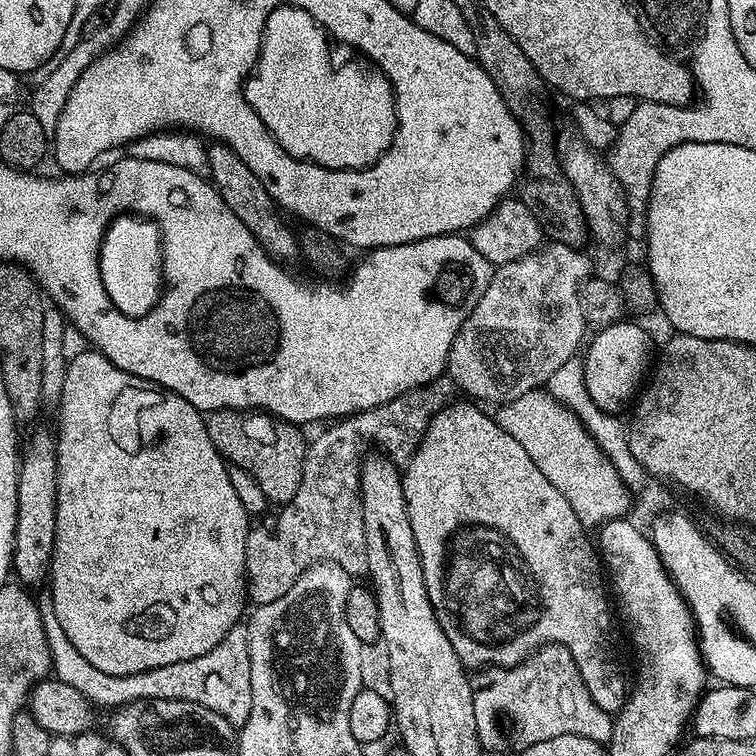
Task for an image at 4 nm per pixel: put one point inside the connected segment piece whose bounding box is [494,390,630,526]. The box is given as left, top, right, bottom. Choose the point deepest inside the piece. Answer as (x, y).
(569, 456)

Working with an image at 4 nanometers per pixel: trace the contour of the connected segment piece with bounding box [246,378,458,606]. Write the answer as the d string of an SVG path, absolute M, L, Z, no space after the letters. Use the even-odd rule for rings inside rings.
M451 378L433 380L423 388L411 388L406 394L394 398L377 408L365 412L355 412L352 416L343 417L316 437L311 437L304 455L302 466L302 482L298 486L298 494L279 509L280 517L276 520L272 532L264 528L253 527L246 538L246 576L248 577L248 600L259 606L266 602L278 602L294 582L311 564L331 562L342 566L349 576L362 577L368 570L366 558L366 538L364 537L364 519L360 505L360 466L365 455L367 444L377 444L377 449L393 462L407 462L417 448L434 418L442 409L453 403L458 389Z

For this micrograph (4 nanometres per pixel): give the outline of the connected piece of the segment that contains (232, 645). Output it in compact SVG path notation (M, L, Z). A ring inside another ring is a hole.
M54 618L45 623L44 629L52 651L52 672L55 679L66 682L66 686L74 686L74 690L78 690L78 694L85 696L97 709L115 710L135 700L185 700L186 702L198 702L214 710L222 718L229 720L233 726L245 724L250 718L252 691L250 690L250 646L248 645L247 627L232 628L230 634L226 634L226 638L222 638L222 642L214 646L214 650L202 654L202 658L190 658L190 662L174 662L174 666L158 666L158 670L146 670L142 674L130 674L129 676L102 674L98 666L90 666L90 662L86 662L86 658L82 658L82 654L74 650L74 642L66 638L62 626L58 626Z

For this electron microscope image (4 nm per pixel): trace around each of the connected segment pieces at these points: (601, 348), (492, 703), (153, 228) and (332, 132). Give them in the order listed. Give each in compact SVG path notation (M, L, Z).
M628 323L611 324L599 329L595 333L596 337L587 341L586 351L582 356L586 390L590 390L590 398L594 398L603 412L619 413L620 404L626 403L628 399L631 401L637 395L654 360L654 348L652 352L652 340L648 337L647 330Z
M545 644L537 652L527 656L520 664L512 668L486 668L477 671L474 676L474 722L480 745L485 750L500 748L504 736L500 733L500 716L505 716L516 731L517 745L527 746L534 742L546 742L546 738L558 738L558 734L578 734L582 738L607 742L612 739L613 717L599 708L590 698L590 690L582 682L582 674L566 646Z
M125 214L108 225L100 244L100 277L110 302L114 302L118 311L127 316L145 316L160 300L163 271L160 228L154 220Z
M311 14L303 17L304 25L300 28L300 40L296 40L293 44L280 44L284 40L284 28L280 24L276 24L272 28L272 33L267 33L266 40L272 45L261 47L259 57L256 61L256 67L248 73L248 79L244 82L244 97L246 102L254 110L254 114L258 114L258 118L262 118L262 122L266 126L266 130L270 130L270 134L280 143L282 150L286 150L286 154L290 154L299 160L308 160L311 164L317 164L323 168L333 168L334 170L346 170L347 168L370 168L381 156L387 152L392 139L396 136L396 98L392 91L392 84L386 78L378 76L374 84L374 68L371 63L365 62L363 59L344 60L341 64L335 64L332 61L332 48L328 45L329 33L321 26L321 24L311 16Z

